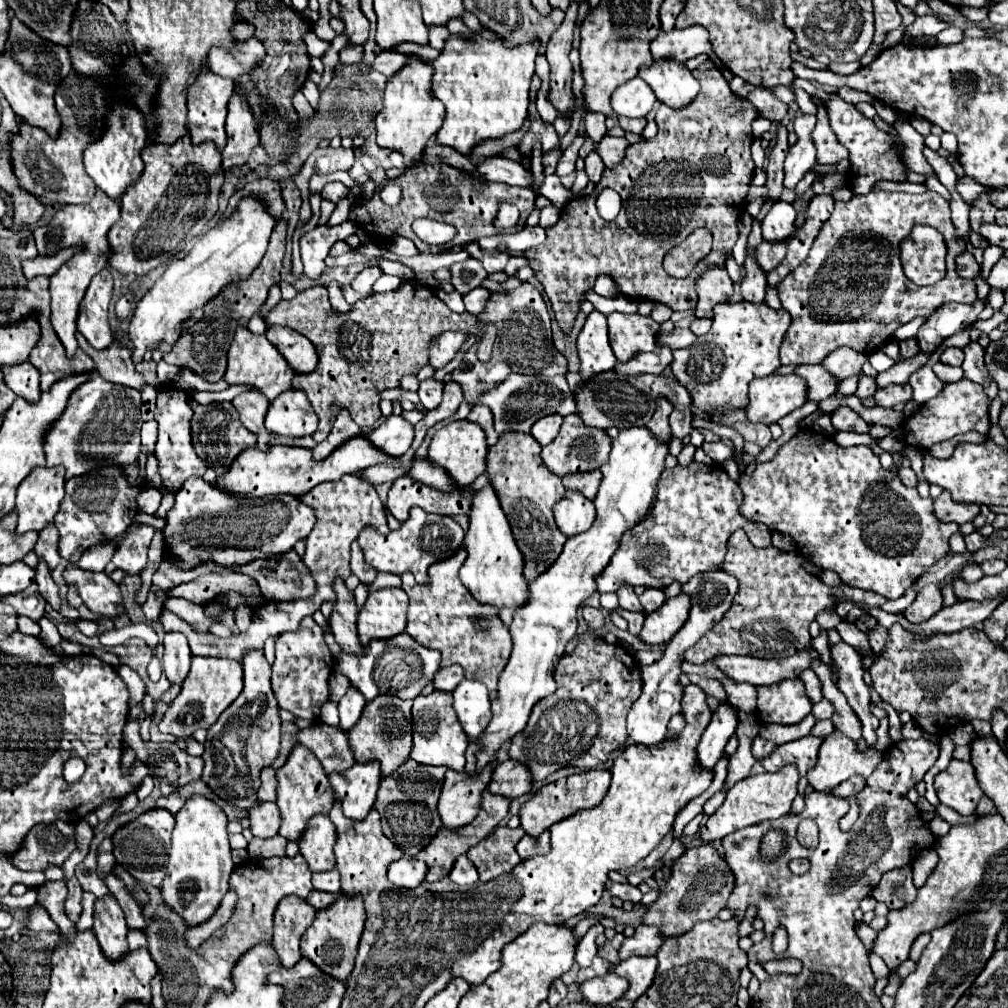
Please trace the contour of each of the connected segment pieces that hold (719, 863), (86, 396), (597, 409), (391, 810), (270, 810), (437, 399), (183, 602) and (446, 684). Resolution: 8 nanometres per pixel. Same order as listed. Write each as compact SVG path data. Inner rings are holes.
M693 847L687 849L675 863L673 863L673 873L665 885L665 889L659 893L657 901L647 907L643 925L653 925L659 929L663 939L669 937L679 937L697 923L697 919L705 921L711 917L717 917L717 913L725 907L729 891L733 891L733 873L729 871L727 863L721 859L721 855L709 847ZM677 895L677 899L673 899Z
M99 375L85 381L69 397L69 407L65 409L65 415L57 419L57 427L49 431L49 443L45 443L47 467L63 465L67 471L65 477L69 479L73 475L85 473L91 467L91 459L87 457L105 457L105 463L121 465L125 475L129 475L131 483L139 483L137 467L133 467L141 445L139 431L143 419L139 407L141 393L137 389L109 383Z
M611 369L611 371L597 373L591 379L581 381L581 385L573 391L573 399L575 399L575 405L577 405L577 415L587 425L601 427L601 429L609 429L609 427L625 429L625 427L631 427L631 425L645 425L655 411L655 399L659 395L665 395L665 397L673 399L675 407L691 409L691 395L681 383L677 383L673 379L657 377L654 374L617 377L617 371Z
M407 759L399 765L391 775L385 775L381 779L381 787L377 793L375 807L381 813L383 833L405 853L405 855L417 855L429 839L433 839L435 831L441 827L441 817L437 811L437 801L443 787L445 767L431 767L421 765L413 759Z
M255 801L247 811L249 811L249 829L251 829L253 837L267 839L267 837L273 837L279 833L281 817L279 817L275 803Z
M423 379L419 381L419 399L423 403L423 407L427 409L433 409L441 403L441 393L443 393L443 381L437 381L437 379Z
M167 597L165 599L165 607L169 611L173 611L175 615L179 615L181 619L185 619L189 625L193 625L195 631L203 631L201 629L201 617L203 613L203 605L195 605L187 599L177 599L177 597Z
M451 665L451 667L439 669L433 683L435 683L435 689L439 689L439 691L453 691L463 679L465 679L463 669L457 665Z

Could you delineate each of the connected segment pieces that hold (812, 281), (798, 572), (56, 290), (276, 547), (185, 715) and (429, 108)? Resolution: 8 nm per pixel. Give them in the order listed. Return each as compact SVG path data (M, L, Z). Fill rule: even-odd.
M877 191L867 195L855 195L847 203L837 201L833 215L819 231L807 259L779 283L781 305L791 315L791 327L785 333L781 353L779 353L781 365L817 365L839 347L853 347L855 351L869 355L877 351L881 345L885 345L889 339L893 339L893 333L901 325L909 323L915 317L931 315L933 311L937 311L937 307L941 307L941 303L949 303L949 301L973 303L977 299L977 285L973 279L963 279L955 267L955 259L963 251L965 251L965 241L959 241L959 237L955 235L949 203L933 191L925 191L923 195ZM915 225L929 225L941 231L949 249L947 277L930 287L916 286L913 281L905 277L901 267L899 243L911 233Z
M735 531L727 543L727 555L719 567L727 575L733 575L739 581L739 591L733 599L731 609L725 617L709 631L707 637L701 637L699 643L685 651L685 661L701 665L715 655L751 655L751 657L789 657L797 651L803 651L809 643L809 623L819 611L829 605L835 605L839 599L861 601L869 611L871 607L881 607L887 599L873 591L863 591L851 585L827 587L817 575L807 573L801 567L799 553L779 551L775 547L759 549L755 547L745 531Z
M101 189L95 191L95 197L87 205L61 205L61 209L53 215L51 223L47 227L37 227L33 229L35 245L39 255L53 255L59 249L67 247L79 247L79 253L73 255L65 265L59 267L59 271L51 277L49 291L51 291L51 323L61 339L65 351L69 357L73 357L77 349L77 339L75 339L75 321L77 321L77 311L79 303L91 283L91 277L97 275L107 263L105 259L109 257L109 247L105 247L105 235L109 229L121 219L121 205L119 199L111 199L105 195Z
M189 477L177 491L175 505L167 513L165 543L171 553L185 561L185 567L195 567L201 561L249 563L259 557L275 557L289 549L299 539L305 539L315 525L315 509L301 503L295 495L269 495L261 499L229 499L203 477Z
M193 657L191 671L183 681L181 693L169 705L163 721L159 723L161 733L173 733L179 739L191 735L199 727L209 729L221 711L225 711L241 693L243 689L243 663L233 659L219 659L219 657Z
M409 55L405 67L389 77L383 97L383 109L375 117L377 143L401 151L405 155L407 167L409 163L421 161L421 151L425 149L429 137L441 129L441 123L445 119L445 107L439 99L435 99L431 91L433 73L435 71L429 61L423 61L419 55Z

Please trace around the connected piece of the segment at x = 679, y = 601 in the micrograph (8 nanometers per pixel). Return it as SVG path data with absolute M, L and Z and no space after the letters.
M677 595L665 601L661 611L653 611L645 617L645 625L639 633L639 639L645 645L659 645L669 641L689 617L689 597Z

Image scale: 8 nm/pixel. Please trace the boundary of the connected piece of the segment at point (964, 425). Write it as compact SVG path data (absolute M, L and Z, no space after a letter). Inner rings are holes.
M961 379L957 383L947 383L937 397L929 399L929 403L923 403L915 415L905 419L903 437L907 439L907 443L923 443L923 447L929 449L935 443L947 441L951 437L955 437L959 433L967 433L967 431L979 431L979 433L987 435L987 431L989 431L987 405L989 405L989 399L983 393L983 387L979 383L973 383L969 379Z

